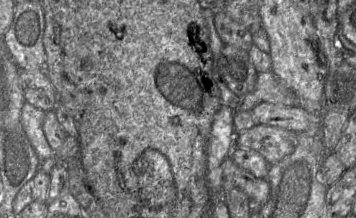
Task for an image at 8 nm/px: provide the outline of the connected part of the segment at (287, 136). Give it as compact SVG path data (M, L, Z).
M260 124L234 136L235 148L255 150L269 165L276 164L290 155L297 143L298 134L294 131Z

